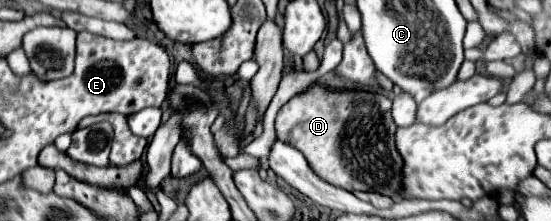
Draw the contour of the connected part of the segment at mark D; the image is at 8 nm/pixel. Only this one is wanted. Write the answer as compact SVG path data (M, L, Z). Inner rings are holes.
M314 85L280 109L276 135L304 153L310 167L324 181L346 191L372 191L398 201L402 199L404 163L396 149L396 125L392 115L388 115L390 107L392 101L386 93L330 93Z

